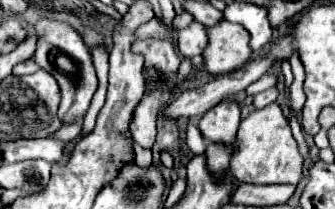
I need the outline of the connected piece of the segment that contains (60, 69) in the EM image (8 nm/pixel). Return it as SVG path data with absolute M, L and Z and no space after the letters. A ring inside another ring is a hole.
M41 18L35 24L35 36L37 36L37 50L35 50L35 62L53 74L61 86L61 106L59 106L59 118L65 124L73 124L81 120L91 104L91 98L97 90L97 74L93 66L93 58L89 52L89 46L85 44L83 36L67 22L59 20L47 20Z

